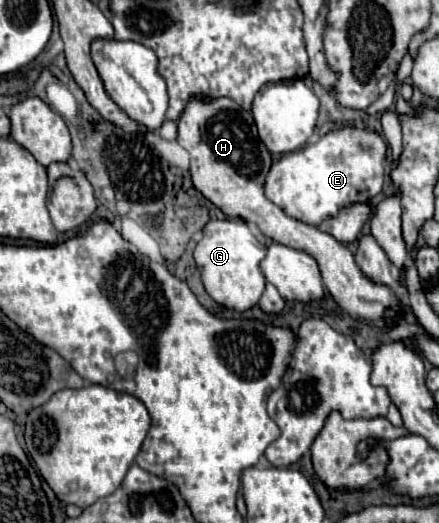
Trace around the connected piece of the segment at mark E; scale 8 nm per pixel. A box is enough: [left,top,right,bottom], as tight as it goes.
[264,127,386,225]

